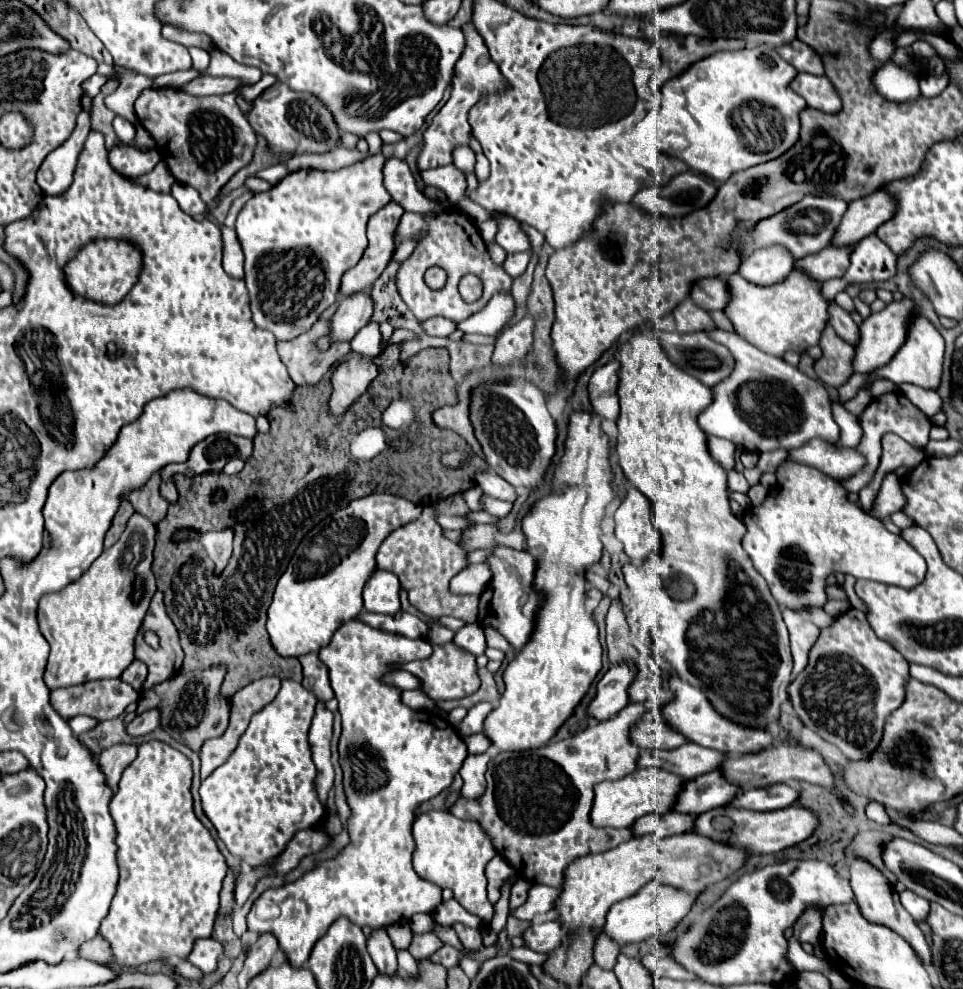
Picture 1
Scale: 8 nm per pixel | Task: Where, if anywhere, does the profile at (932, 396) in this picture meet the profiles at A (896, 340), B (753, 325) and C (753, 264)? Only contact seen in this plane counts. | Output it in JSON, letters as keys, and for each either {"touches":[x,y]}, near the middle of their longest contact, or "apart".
{"A":"apart","B":"apart","C":"apart"}

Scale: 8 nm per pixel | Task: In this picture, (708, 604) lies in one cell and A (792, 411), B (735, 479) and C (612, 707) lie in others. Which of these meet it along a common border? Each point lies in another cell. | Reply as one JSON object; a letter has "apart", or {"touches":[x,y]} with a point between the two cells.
{"A":{"touches":[703,411]},"B":{"touches":[727,483]},"C":"apart"}

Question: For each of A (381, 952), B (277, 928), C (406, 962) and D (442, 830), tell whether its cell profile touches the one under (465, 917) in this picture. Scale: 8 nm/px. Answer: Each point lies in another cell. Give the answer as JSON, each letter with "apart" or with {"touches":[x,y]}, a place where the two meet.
{"A":"apart","B":{"touches":[436,907]},"C":"apart","D":{"touches":[469,911]}}

